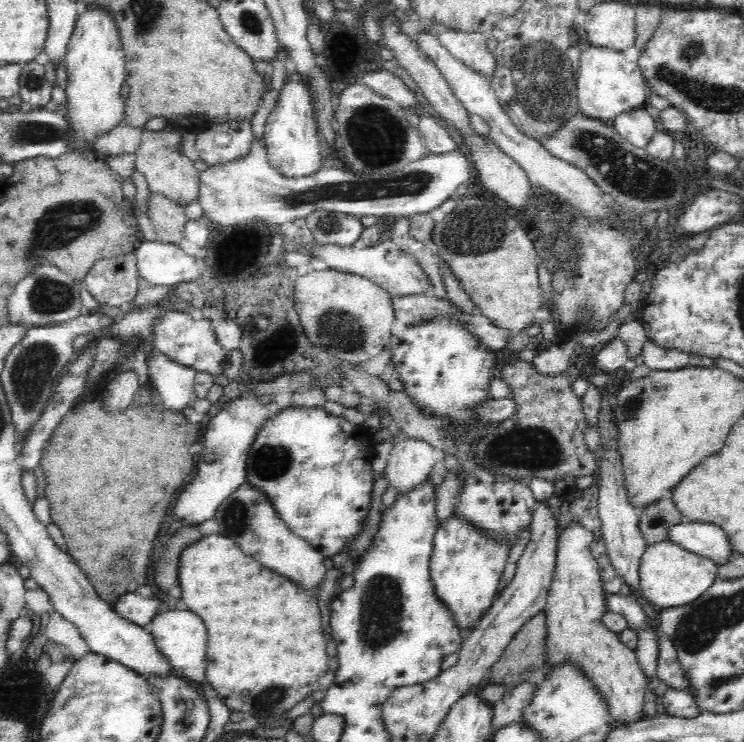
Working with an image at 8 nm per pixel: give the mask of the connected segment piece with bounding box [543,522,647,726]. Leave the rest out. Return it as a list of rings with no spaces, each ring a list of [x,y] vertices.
[[[570,522],[559,532],[555,570],[550,586],[547,604],[544,608],[546,627],[546,643],[548,656],[546,665],[554,667],[563,661],[576,661],[585,673],[591,678],[599,693],[607,700],[611,717],[618,726],[630,725],[642,720],[644,710],[644,696],[647,689],[647,679],[637,662],[635,649],[628,648],[618,633],[610,631],[604,623],[604,613],[608,611],[608,598],[601,581],[598,563],[591,553],[591,544],[594,534],[586,530],[577,522]]]

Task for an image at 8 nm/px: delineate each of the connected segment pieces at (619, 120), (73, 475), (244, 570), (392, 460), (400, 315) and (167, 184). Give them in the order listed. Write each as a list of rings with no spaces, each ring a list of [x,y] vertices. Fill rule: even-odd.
[[[645,107],[624,112],[609,124],[620,137],[642,150],[646,150],[659,131],[654,118],[648,114]]]
[[[150,381],[138,388],[133,402],[122,412],[106,412],[102,398],[102,394],[95,393],[79,397],[80,402],[68,410],[64,422],[50,436],[39,464],[46,476],[51,522],[61,528],[67,553],[84,571],[99,598],[113,608],[125,593],[146,585],[144,566],[150,564],[162,518],[194,468],[188,450],[198,440],[198,428],[190,424],[182,410],[166,409]]]
[[[220,533],[203,536],[182,552],[177,575],[182,588],[180,599],[208,628],[207,681],[231,711],[253,716],[284,714],[316,690],[312,684],[328,670],[318,598],[292,584],[288,578],[262,568],[260,562],[246,556],[231,538]]]
[[[402,437],[389,453],[384,476],[394,491],[407,493],[430,478],[434,464],[433,446],[420,439]]]
[[[432,291],[424,294],[408,294],[408,296],[390,294],[390,301],[396,314],[391,328],[392,333],[401,332],[404,326],[414,322],[456,312],[456,305],[447,299],[436,297]]]
[[[166,128],[160,132],[143,131],[139,148],[135,151],[135,169],[144,176],[151,193],[166,197],[180,206],[190,204],[199,193],[199,171],[180,148],[181,134]]]

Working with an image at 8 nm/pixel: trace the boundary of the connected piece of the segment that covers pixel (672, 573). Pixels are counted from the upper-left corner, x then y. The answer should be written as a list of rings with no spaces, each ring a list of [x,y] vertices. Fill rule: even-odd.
[[[669,540],[649,544],[642,555],[639,566],[640,594],[661,610],[686,606],[710,588],[717,577],[718,565],[714,561],[688,552]]]

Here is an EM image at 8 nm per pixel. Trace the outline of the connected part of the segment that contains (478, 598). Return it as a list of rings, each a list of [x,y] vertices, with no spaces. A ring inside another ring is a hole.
[[[456,515],[439,524],[430,552],[430,580],[437,600],[445,605],[464,635],[476,628],[496,599],[510,551],[508,545],[488,539],[484,531]]]

